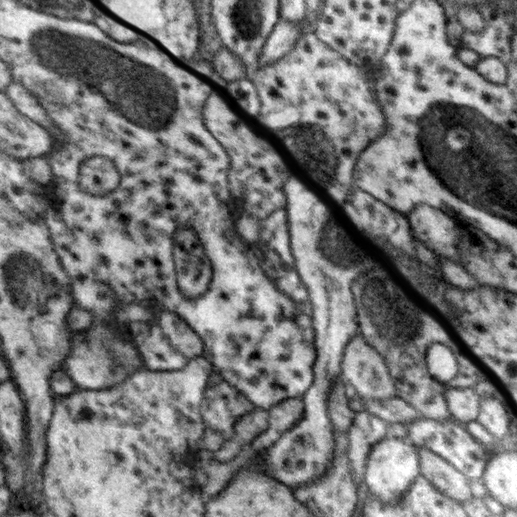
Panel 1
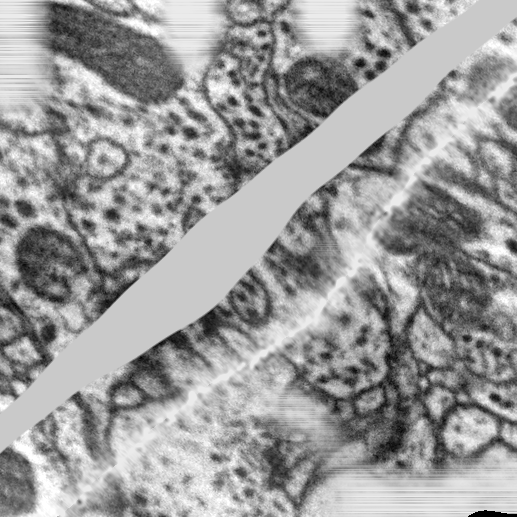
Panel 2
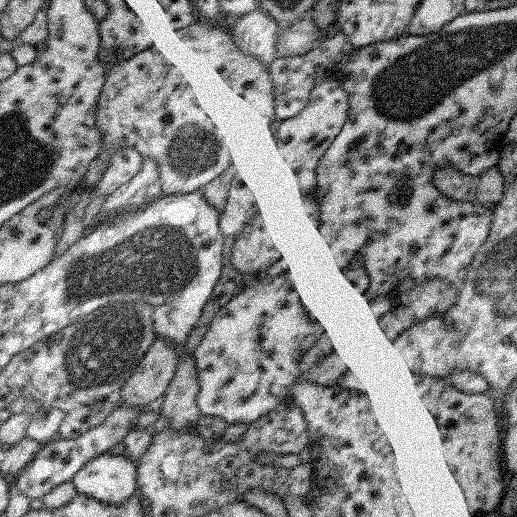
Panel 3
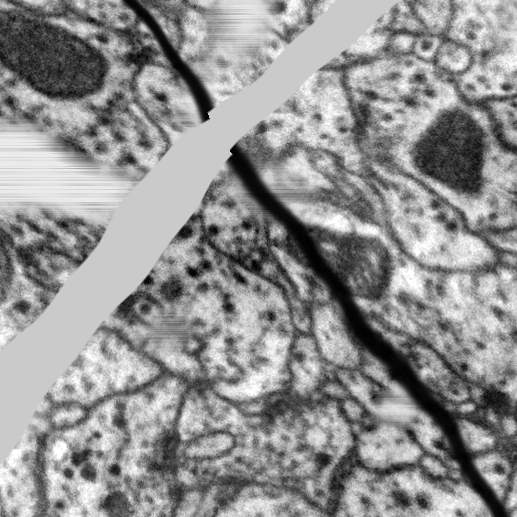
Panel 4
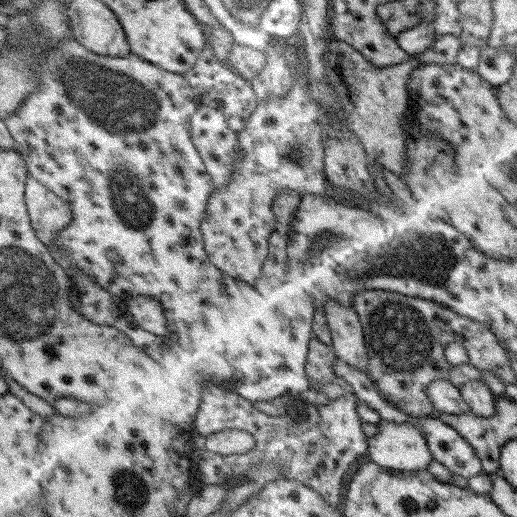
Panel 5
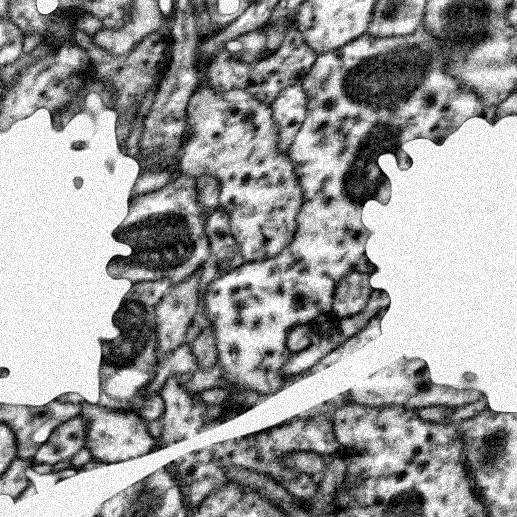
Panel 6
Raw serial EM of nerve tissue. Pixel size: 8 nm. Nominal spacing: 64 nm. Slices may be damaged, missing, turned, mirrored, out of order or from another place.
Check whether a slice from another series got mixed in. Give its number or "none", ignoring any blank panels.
none

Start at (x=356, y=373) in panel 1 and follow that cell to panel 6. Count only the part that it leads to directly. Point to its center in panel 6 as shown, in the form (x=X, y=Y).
(x=173, y=312)

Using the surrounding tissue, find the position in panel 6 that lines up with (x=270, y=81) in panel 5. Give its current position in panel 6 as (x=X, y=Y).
(x=233, y=66)

